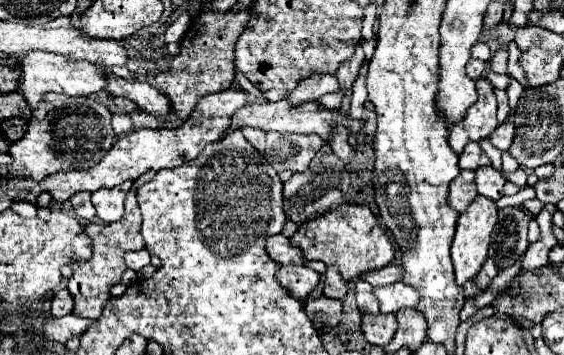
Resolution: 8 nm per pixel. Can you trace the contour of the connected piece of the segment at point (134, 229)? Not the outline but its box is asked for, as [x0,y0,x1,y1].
[69,171,155,319]

